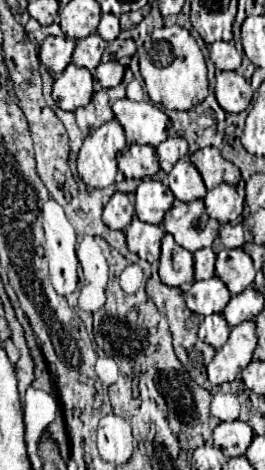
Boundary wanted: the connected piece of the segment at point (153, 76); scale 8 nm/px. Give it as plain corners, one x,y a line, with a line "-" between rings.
164,26
154,30
140,52
140,74
152,102
168,110
192,110
208,96
207,65
202,50
192,34
180,26

